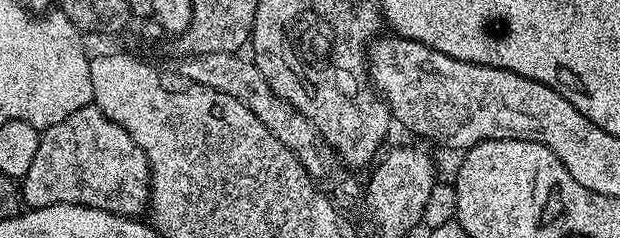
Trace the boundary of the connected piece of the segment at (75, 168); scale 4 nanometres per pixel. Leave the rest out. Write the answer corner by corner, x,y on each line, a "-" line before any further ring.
89,104
41,133
38,156
22,180
22,198
32,208
70,204
140,216
150,202
148,161
124,128

